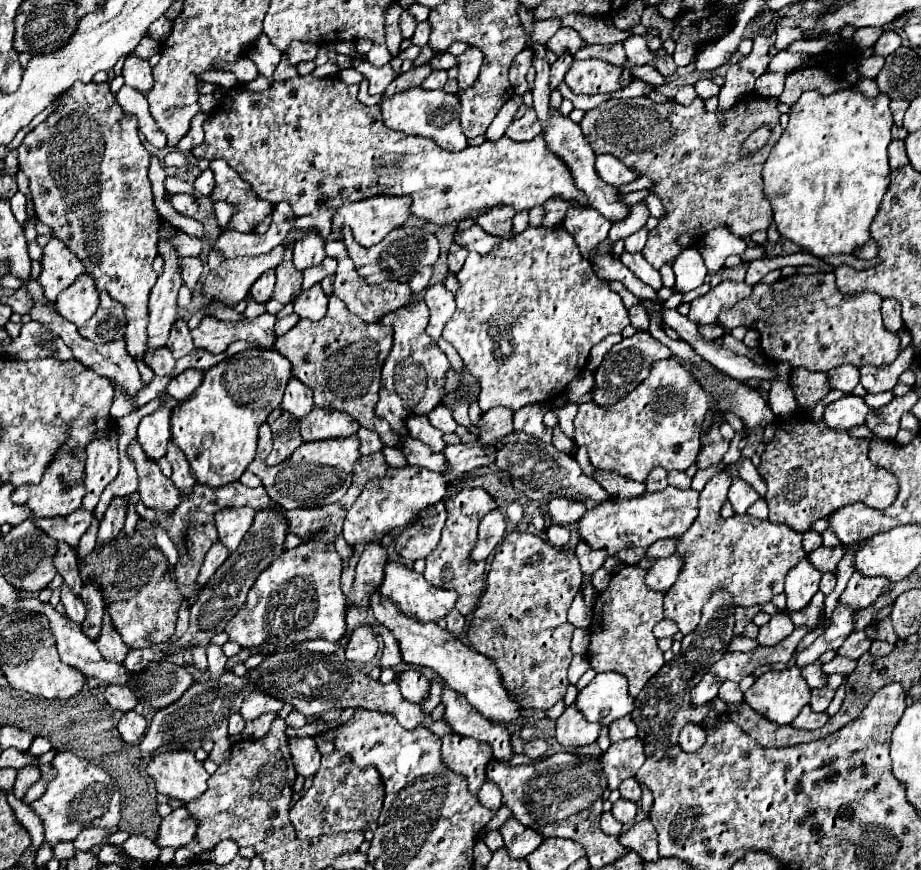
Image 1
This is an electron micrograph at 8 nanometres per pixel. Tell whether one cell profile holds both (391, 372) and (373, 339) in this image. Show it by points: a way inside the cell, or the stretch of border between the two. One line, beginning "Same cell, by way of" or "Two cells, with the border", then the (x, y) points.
Two cells, with the border (382, 322), (392, 325), (394, 341), (391, 352), (382, 366), (381, 386), (379, 400), (375, 407), (375, 415), (379, 419), (387, 421), (390, 427)

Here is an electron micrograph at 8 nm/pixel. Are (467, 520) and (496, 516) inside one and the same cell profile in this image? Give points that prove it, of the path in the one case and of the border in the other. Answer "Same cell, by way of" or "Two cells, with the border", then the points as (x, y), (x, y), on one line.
Two cells, with the border (486, 561), (472, 560), (471, 553), (477, 542), (477, 531), (480, 520), (488, 512), (491, 512), (494, 508), (497, 507)

